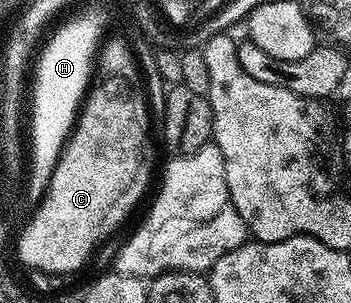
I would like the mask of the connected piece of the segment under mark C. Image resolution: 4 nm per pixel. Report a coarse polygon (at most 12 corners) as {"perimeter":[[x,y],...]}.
{"perimeter":[[91,84],[21,226],[27,270],[71,275],[125,219],[152,117]]}

